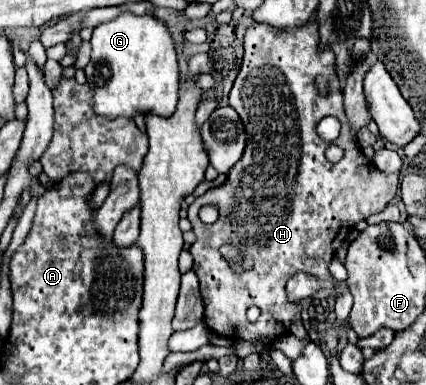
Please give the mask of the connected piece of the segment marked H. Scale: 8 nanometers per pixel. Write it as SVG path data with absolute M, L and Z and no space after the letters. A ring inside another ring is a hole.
M312 19L304 27L292 27L292 31L272 31L264 23L248 27L242 67L230 91L230 105L246 127L246 151L222 187L208 189L188 207L188 219L196 235L190 249L194 257L192 271L200 279L206 307L204 325L210 331L234 343L240 339L274 340L286 335L280 333L289 332L292 317L302 311L298 303L286 297L286 281L298 269L320 279L320 293L330 293L337 299L344 291L344 285L334 287L328 265L352 225L382 211L396 197L400 175L382 173L352 143L342 101L342 85L336 79L332 51L320 51L320 35L316 35ZM318 75L324 75L330 83L328 97L322 97L314 87ZM326 115L334 115L342 123L340 137L334 143L346 153L338 163L330 163L324 157L330 143L316 133L318 123ZM208 203L214 203L220 211L218 221L212 225L204 225L198 219L198 209ZM226 243L246 251L254 259L254 269L236 275L220 255L220 247ZM250 307L260 309L256 323L250 323L246 317Z

